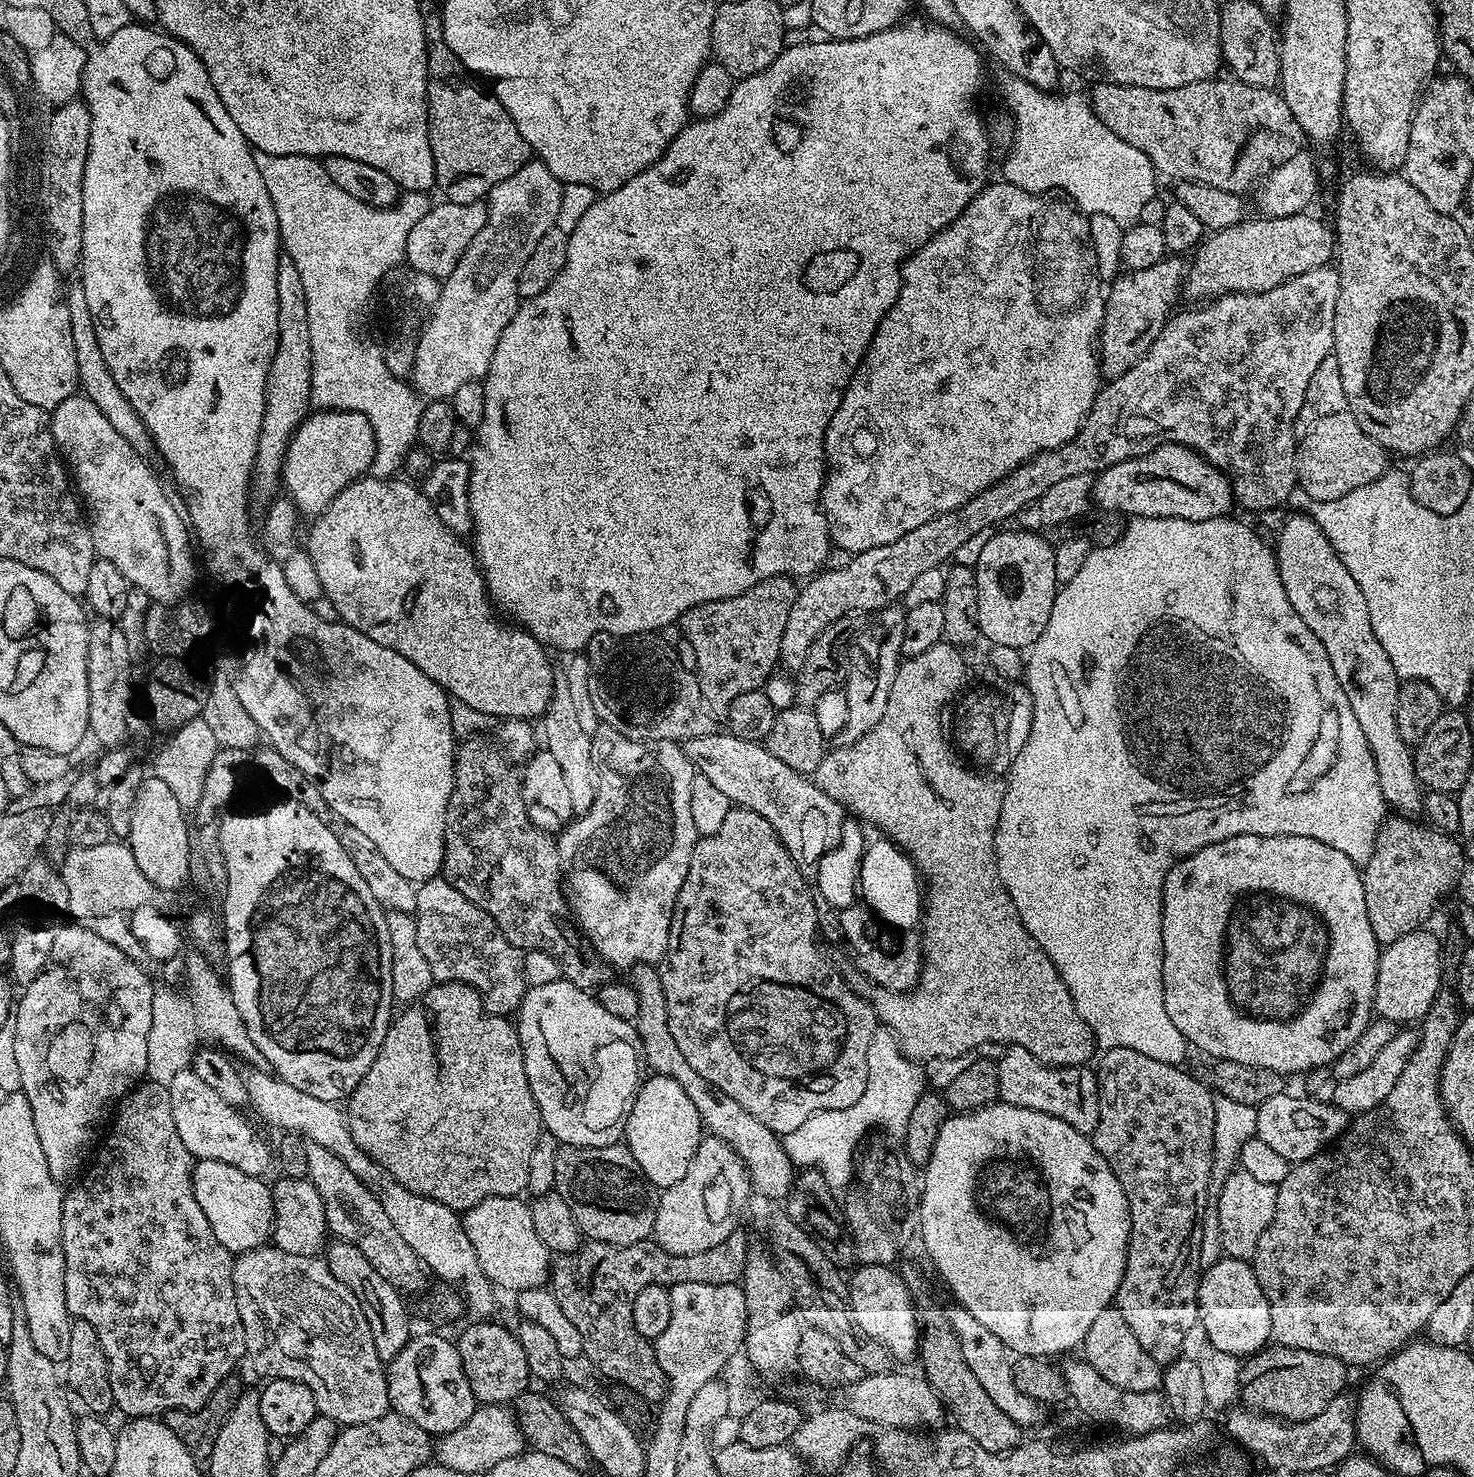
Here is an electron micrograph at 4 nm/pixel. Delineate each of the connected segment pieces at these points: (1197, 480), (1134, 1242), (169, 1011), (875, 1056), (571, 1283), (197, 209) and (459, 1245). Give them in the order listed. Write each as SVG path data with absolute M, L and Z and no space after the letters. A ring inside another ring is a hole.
M1159 444L1153 452L1095 473L1090 500L1096 508L1118 512L1128 518L1161 516L1214 520L1227 517L1231 513L1228 511L1234 508L1231 480L1186 444Z
M1125 1048L1107 1049L1099 1057L1100 1065L1095 1065L1094 1071L1100 1101L1098 1102L1098 1126L1092 1133L1090 1139L1098 1154L1102 1154L1104 1162L1110 1166L1112 1175L1120 1184L1121 1193L1126 1198L1130 1210L1130 1238L1128 1239L1128 1257L1124 1267L1124 1277L1116 1291L1114 1306L1126 1318L1130 1330L1134 1330L1134 1338L1142 1345L1142 1350L1154 1358L1154 1362L1161 1366L1167 1366L1182 1356L1185 1351L1184 1343L1188 1335L1198 1324L1198 1298L1196 1297L1196 1286L1198 1273L1201 1271L1199 1264L1199 1243L1202 1242L1202 1213L1209 1207L1210 1197L1208 1187L1210 1186L1211 1160L1214 1158L1214 1102L1216 1096L1213 1089L1207 1083L1204 1084L1196 1076L1183 1072L1183 1067L1166 1062L1158 1062L1154 1058L1146 1058L1146 1054L1138 1054L1138 1050L1126 1050Z
M194 952L184 962L186 974L186 992L174 990L155 991L151 1004L152 1025L150 1026L150 1042L146 1046L148 1059L147 1079L154 1084L168 1084L174 1074L185 1071L191 1065L192 1057L201 1046L209 1042L221 1040L233 1057L242 1059L248 1066L261 1063L260 1051L250 1042L250 1034L246 1034L246 1026L242 1022L242 1014L232 1003L232 995L223 979L210 966L211 961L204 955Z
M879 1027L870 1040L870 1048L867 1051L867 1088L862 1097L846 1110L824 1111L811 1115L797 1130L785 1133L782 1143L787 1156L793 1165L807 1166L820 1172L824 1184L839 1192L849 1184L851 1178L853 1181L856 1172L854 1154L864 1136L874 1129L896 1136L903 1135L915 1103L926 1087L923 1067L917 1061L909 1060L888 1028Z
M743 1230L732 1232L730 1238L726 1238L726 1242L712 1247L711 1250L702 1250L702 1254L670 1254L662 1250L662 1246L658 1246L651 1238L621 1248L613 1244L603 1244L597 1240L584 1242L572 1252L557 1255L553 1259L550 1269L550 1290L558 1306L562 1306L566 1318L570 1318L571 1324L582 1337L583 1359L588 1359L606 1379L617 1380L622 1387L629 1388L634 1395L641 1396L642 1399L649 1400L652 1406L656 1406L666 1398L668 1379L662 1366L658 1366L653 1341L642 1338L642 1334L638 1334L638 1329L634 1327L632 1307L638 1290L642 1290L642 1286L651 1284L671 1286L680 1284L684 1280L706 1282L706 1286L740 1284L744 1279L746 1254L749 1247L750 1241Z
M129 22L125 28L118 30L118 34L110 34L110 38L100 40L87 53L81 78L80 92L85 106L90 110L90 146L82 178L82 254L78 272L84 280L98 346L114 381L137 412L138 418L145 423L155 451L158 454L160 451L161 458L168 463L176 479L176 488L184 499L182 508L187 523L195 539L196 536L200 539L208 572L216 579L216 588L220 591L221 616L218 616L218 624L224 627L228 635L224 640L225 646L236 651L236 657L232 665L226 668L226 673L242 706L254 718L266 740L268 736L267 743L276 748L282 758L294 762L302 774L316 781L333 817L340 816L336 818L343 823L358 826L358 830L374 841L374 846L378 846L378 851L389 860L394 870L398 870L398 874L402 874L402 878L413 882L434 880L441 875L444 867L446 810L454 790L454 757L458 739L451 728L451 703L438 682L434 682L434 678L426 678L426 674L422 674L422 670L418 670L410 658L402 658L402 654L386 646L378 646L374 638L366 638L366 634L354 630L349 624L331 624L318 618L312 605L302 603L290 590L283 567L277 561L275 564L252 537L252 524L248 521L248 492L252 483L252 467L256 461L258 434L262 430L264 387L274 350L278 346L278 262L282 255L278 214L274 214L274 202L270 202L266 182L262 182L262 174L258 174L256 152L242 130L238 130L234 118L230 118L230 110L222 106L222 98L210 82L206 66L181 40L153 28L140 22ZM128 127L136 128L136 141L132 141L132 132Z
M260 1070L245 1071L243 1078L248 1091L248 1101L251 1107L256 1107L257 1114L266 1123L280 1128L281 1133L296 1133L304 1140L330 1150L330 1154L338 1154L338 1158L342 1158L342 1162L350 1166L350 1170L366 1187L380 1190L376 1192L376 1197L378 1202L382 1202L382 1210L386 1210L390 1222L394 1222L398 1234L402 1234L406 1246L414 1250L425 1269L441 1276L448 1283L445 1285L452 1286L457 1280L464 1287L462 1296L466 1301L467 1311L469 1308L474 1314L473 1317L491 1317L491 1312L496 1308L498 1292L492 1281L486 1278L482 1266L478 1266L478 1254L474 1254L474 1246L470 1246L470 1238L466 1238L464 1222L458 1213L453 1208L442 1206L442 1202L427 1200L422 1194L414 1194L414 1190L406 1190L406 1186L390 1182L384 1169L363 1152L358 1142L354 1142L348 1129L345 1109L339 1103L302 1094L302 1090L290 1086L290 1082L281 1080L271 1071L256 1071Z

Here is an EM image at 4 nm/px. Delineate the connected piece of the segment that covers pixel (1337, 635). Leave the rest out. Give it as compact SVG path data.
M1311 515L1292 516L1280 528L1280 537L1274 543L1278 574L1282 578L1282 586L1286 590L1286 598L1290 598L1290 606L1298 610L1298 618L1310 626L1310 630L1322 642L1326 654L1330 658L1330 666L1334 666L1334 678L1346 690L1346 699L1350 702L1350 710L1354 710L1354 718L1358 718L1358 726L1362 726L1362 734L1372 751L1374 766L1378 774L1380 789L1384 795L1385 805L1404 817L1415 817L1424 806L1424 792L1419 778L1416 776L1416 757L1413 749L1402 742L1402 734L1398 734L1398 690L1402 683L1394 670L1394 662L1382 650L1382 642L1374 634L1374 626L1370 626L1370 610L1366 606L1366 598L1354 582L1354 574L1343 565L1334 546L1327 540L1326 534L1312 519Z

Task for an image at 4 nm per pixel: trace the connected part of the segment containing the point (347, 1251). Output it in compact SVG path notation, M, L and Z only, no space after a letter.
M333 1239L326 1248L326 1263L330 1274L334 1274L334 1278L338 1278L338 1282L342 1282L342 1286L346 1286L350 1294L363 1304L366 1322L370 1322L370 1330L374 1334L378 1358L385 1362L395 1358L414 1335L408 1312L404 1309L405 1297L397 1288L390 1286L390 1282L370 1266L362 1250L358 1250L358 1246L350 1246L350 1242Z

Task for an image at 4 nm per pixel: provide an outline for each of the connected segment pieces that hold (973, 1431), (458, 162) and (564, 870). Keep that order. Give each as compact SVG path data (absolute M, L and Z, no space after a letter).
M928 1308L922 1312L922 1331L920 1334L919 1359L924 1359L922 1375L929 1386L943 1400L950 1416L956 1419L955 1427L961 1432L970 1434L978 1446L991 1452L1008 1452L1012 1448L1025 1443L1025 1429L1018 1427L982 1390L978 1378L974 1378L970 1366L966 1366L966 1358L962 1358L962 1350L958 1338L946 1315L945 1309Z
M437 43L428 58L428 75L432 81L428 85L428 137L434 158L436 188L444 191L443 199L453 204L474 204L483 201L498 182L506 182L510 174L518 174L522 166L533 159L532 148L518 134L518 126L506 114L502 102L498 102L491 91L479 88L476 84L464 81L466 69L447 44Z
M601 724L591 737L592 753L596 759L596 773L598 774L596 801L590 806L590 810L583 812L579 818L573 819L572 823L566 825L555 837L566 904L569 909L572 907L571 915L574 917L574 923L590 945L591 951L595 952L605 964L613 969L624 968L624 970L631 970L636 964L656 966L664 956L664 951L668 949L674 902L678 898L678 890L682 890L682 882L686 882L686 870L690 870L690 858L694 854L694 846L698 839L694 818L690 818L690 782L694 769L692 763L686 758L683 747L675 740L655 742L631 740L605 724Z

